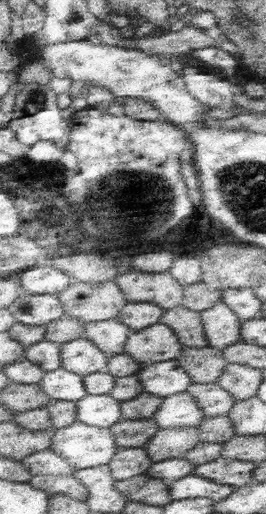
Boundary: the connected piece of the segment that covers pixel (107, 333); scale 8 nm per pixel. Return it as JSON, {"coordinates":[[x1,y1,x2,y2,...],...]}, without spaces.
{"coordinates":[[113,318,107,321,87,322,83,338,99,347,101,352,119,355,124,353,125,345,133,333,128,325]]}

